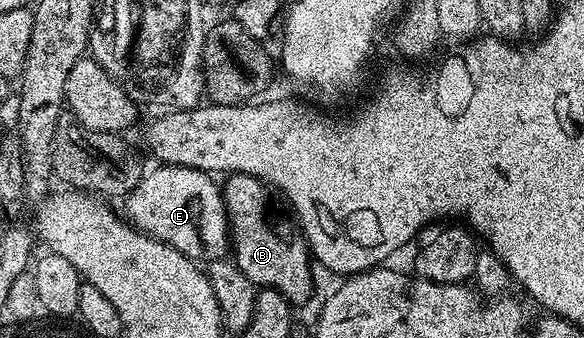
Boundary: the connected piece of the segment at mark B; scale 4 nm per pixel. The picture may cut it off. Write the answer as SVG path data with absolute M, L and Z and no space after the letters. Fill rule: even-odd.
M242 172L230 175L223 184L225 212L229 216L231 233L231 256L238 270L254 286L279 291L293 306L305 304L313 296L313 268L311 253L304 239L284 240L269 225L265 211L269 200L265 197L266 185ZM310 264L310 265L309 265ZM313 267L313 268L312 268Z

